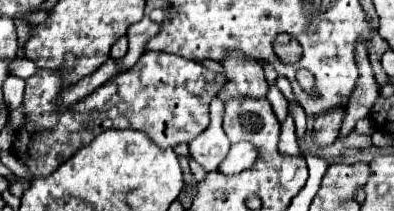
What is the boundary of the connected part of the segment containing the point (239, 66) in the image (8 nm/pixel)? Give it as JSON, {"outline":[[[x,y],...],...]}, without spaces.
{"outline":[[[228,55],[222,61],[226,69],[228,83],[220,91],[220,99],[226,103],[228,99],[264,99],[268,95],[268,83],[264,79],[264,71],[260,63],[254,59],[240,59],[240,55]]]}

